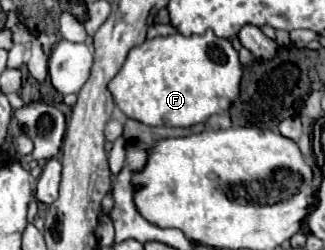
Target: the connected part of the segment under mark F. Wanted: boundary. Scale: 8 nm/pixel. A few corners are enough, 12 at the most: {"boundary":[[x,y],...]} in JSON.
{"boundary":[[155,37],[109,83],[145,125],[229,111],[243,69],[231,41]]}

